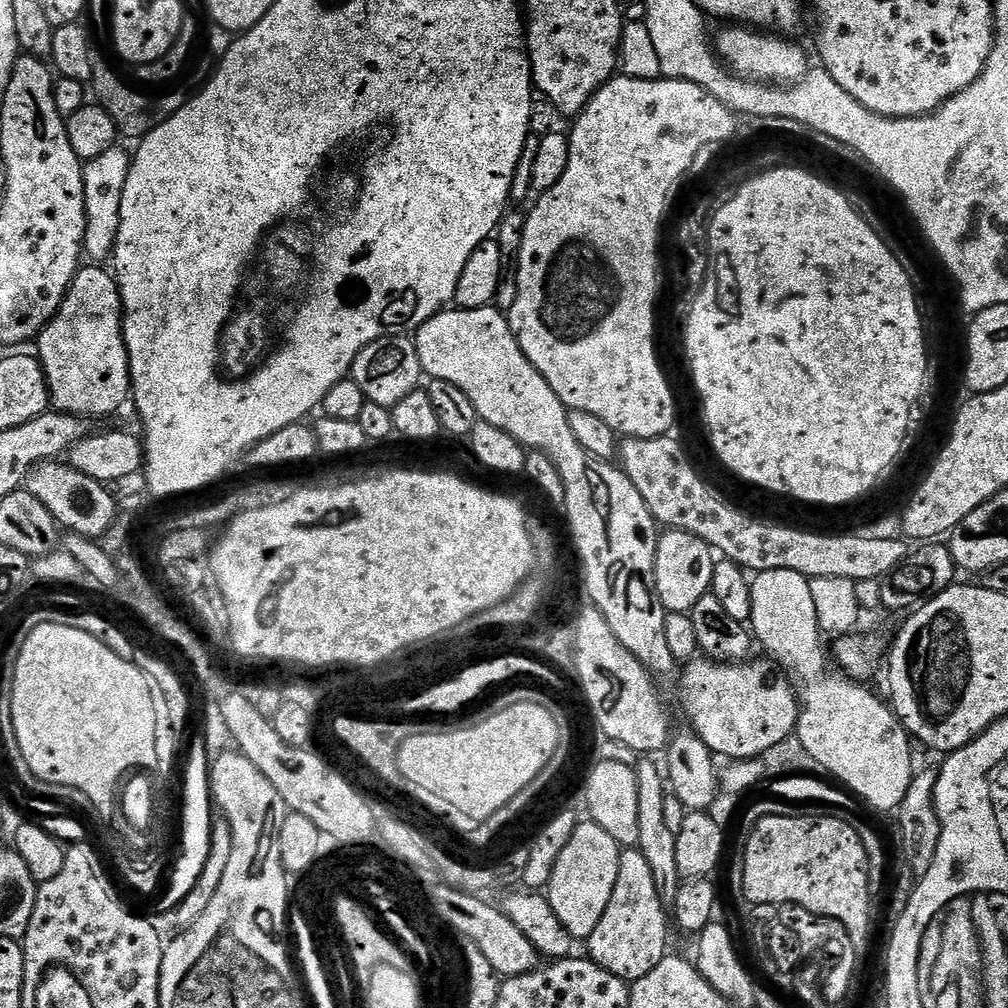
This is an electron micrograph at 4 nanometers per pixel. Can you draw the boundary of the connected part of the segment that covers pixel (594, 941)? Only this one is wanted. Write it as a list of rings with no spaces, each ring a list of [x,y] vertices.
[[[639,847],[623,849],[610,906],[606,906],[602,922],[594,926],[594,934],[587,938],[587,955],[602,966],[602,970],[610,970],[610,974],[618,978],[635,982],[664,960],[669,951],[668,924],[670,926],[670,916],[662,898],[658,898],[658,886],[654,886],[654,873],[646,863],[646,854],[642,854]]]

